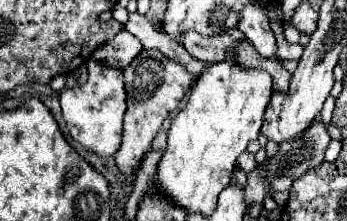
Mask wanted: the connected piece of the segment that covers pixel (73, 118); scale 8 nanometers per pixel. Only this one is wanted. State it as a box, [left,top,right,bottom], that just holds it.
[60,60,126,156]

